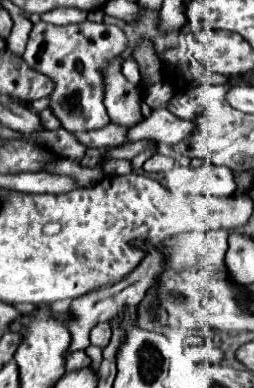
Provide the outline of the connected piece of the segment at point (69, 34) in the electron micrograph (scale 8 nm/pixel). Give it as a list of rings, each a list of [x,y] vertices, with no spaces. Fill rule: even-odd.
[[[84,20],[78,24],[54,26],[48,22],[34,24],[30,40],[22,58],[30,68],[46,72],[56,84],[50,94],[50,108],[68,132],[88,132],[94,128],[104,128],[110,122],[104,108],[104,68],[128,48],[128,38],[118,26],[108,26]]]

